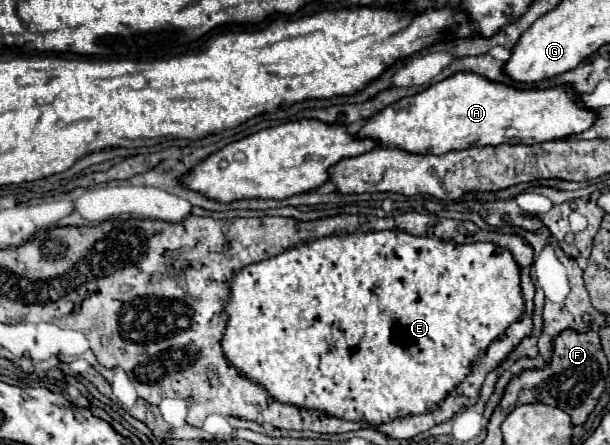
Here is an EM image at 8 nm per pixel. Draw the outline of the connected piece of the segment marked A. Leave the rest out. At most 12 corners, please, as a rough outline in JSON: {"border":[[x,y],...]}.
{"border":[[457,72],[355,138],[411,154],[579,134],[571,86]]}

